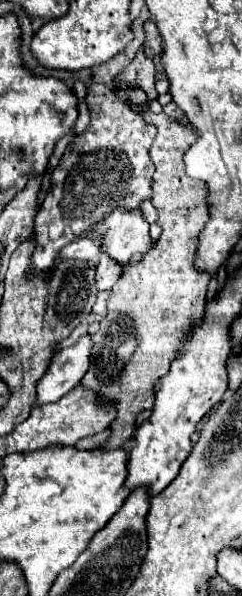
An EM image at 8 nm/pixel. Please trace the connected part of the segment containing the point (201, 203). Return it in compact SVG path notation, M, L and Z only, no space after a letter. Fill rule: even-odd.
M113 79L113 83L117 85L117 89L125 95L125 101L131 107L143 107L143 119L151 125L157 127L157 137L151 145L151 161L155 163L155 175L153 175L153 205L157 209L157 225L163 229L157 247L141 257L139 261L135 261L133 265L129 265L123 273L123 277L115 283L115 287L111 289L111 299L107 303L109 313L107 317L101 321L99 331L93 335L93 355L91 355L91 369L87 371L87 375L83 377L81 385L87 389L95 389L101 397L107 397L107 401L111 401L111 405L117 407L117 417L111 423L111 439L107 443L103 443L103 449L119 449L123 447L129 437L133 435L135 427L133 421L135 417L143 411L149 409L153 405L153 389L155 383L169 373L169 365L171 359L177 357L181 343L187 343L191 337L191 331L195 325L203 323L205 317L205 293L207 293L207 285L209 285L209 275L205 273L197 273L195 269L195 247L197 247L197 237L201 233L201 229L205 227L205 223L209 221L209 211L207 211L207 203L205 203L205 195L207 195L207 187L201 181L195 181L191 177L187 177L185 173L185 165L183 165L183 153L193 145L195 135L191 133L191 129L187 125L183 125L181 121L159 113L155 115L151 109L147 109L147 95L143 91L137 89L129 89L127 85L119 83L117 79Z

